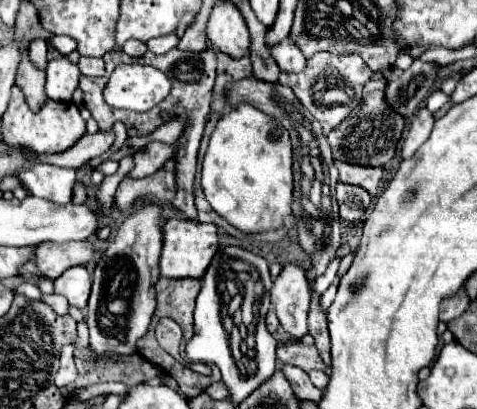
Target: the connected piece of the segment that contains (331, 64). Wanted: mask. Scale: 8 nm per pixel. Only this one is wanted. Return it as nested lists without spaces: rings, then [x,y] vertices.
[[[319,51],[307,61],[307,69],[303,73],[281,73],[279,83],[293,89],[297,99],[311,111],[311,115],[321,123],[321,129],[327,135],[361,103],[361,91],[371,75],[373,71],[357,53],[333,55],[327,51]]]

